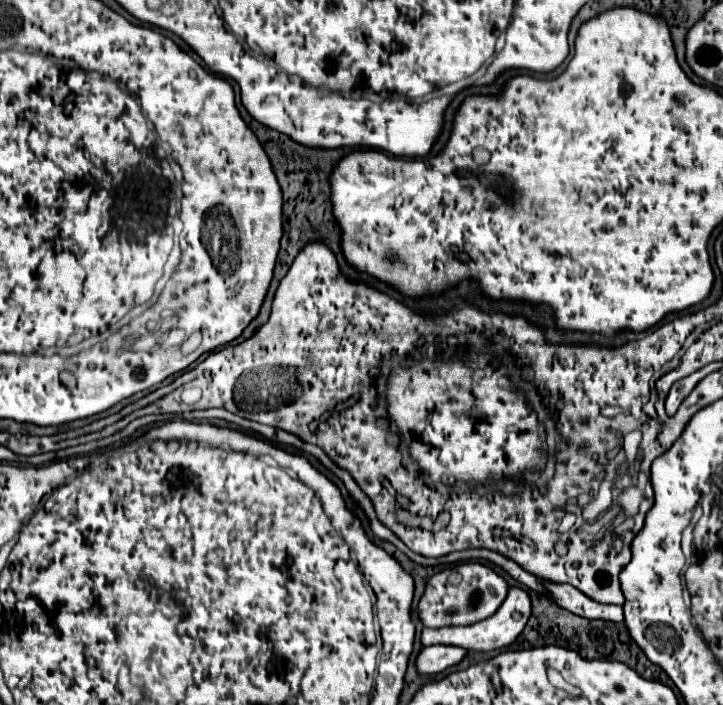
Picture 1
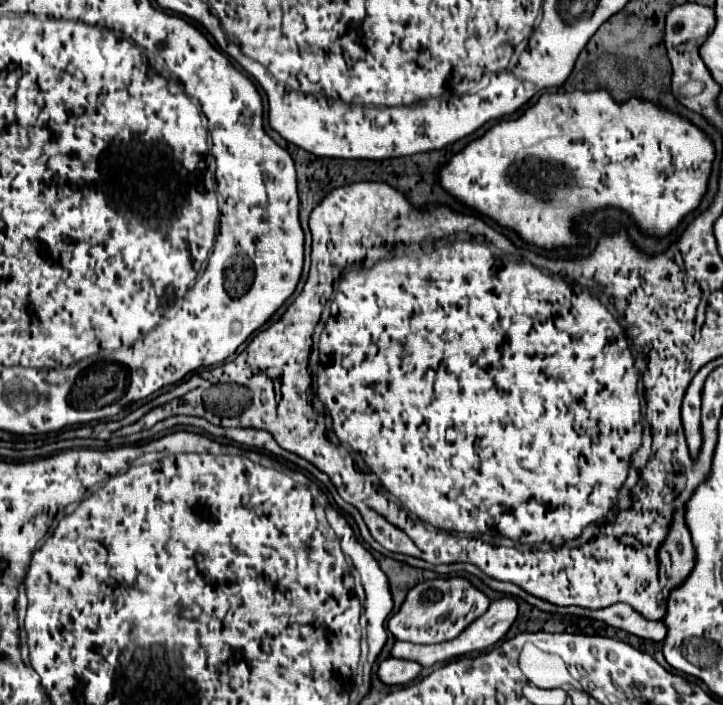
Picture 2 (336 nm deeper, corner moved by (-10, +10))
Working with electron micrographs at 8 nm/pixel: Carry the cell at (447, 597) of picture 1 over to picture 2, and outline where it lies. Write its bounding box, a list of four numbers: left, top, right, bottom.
[389,578,489,644]

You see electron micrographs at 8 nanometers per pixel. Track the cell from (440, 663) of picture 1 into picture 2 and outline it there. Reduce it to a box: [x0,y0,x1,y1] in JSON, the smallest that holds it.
[377,658,421,686]

